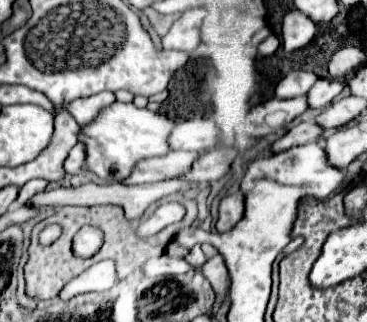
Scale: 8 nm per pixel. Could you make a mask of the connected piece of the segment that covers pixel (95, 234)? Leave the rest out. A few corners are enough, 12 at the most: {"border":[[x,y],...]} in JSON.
{"border":[[84,225],[72,241],[76,257],[94,257],[102,231]]}

